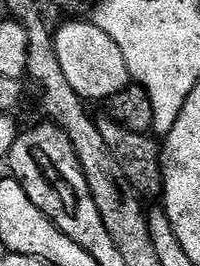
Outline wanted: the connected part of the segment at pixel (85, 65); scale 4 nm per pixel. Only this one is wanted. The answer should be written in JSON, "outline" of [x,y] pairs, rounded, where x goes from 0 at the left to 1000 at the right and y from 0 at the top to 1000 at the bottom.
{"outline":[[[455,75],[420,83],[340,83],[295,117],[275,117],[290,241],[310,241],[310,274],[350,312],[350,331],[390,346],[390,361],[445,387],[545,376],[580,350],[605,350],[650,320],[630,211],[610,211],[610,180],[510,120]]]}

